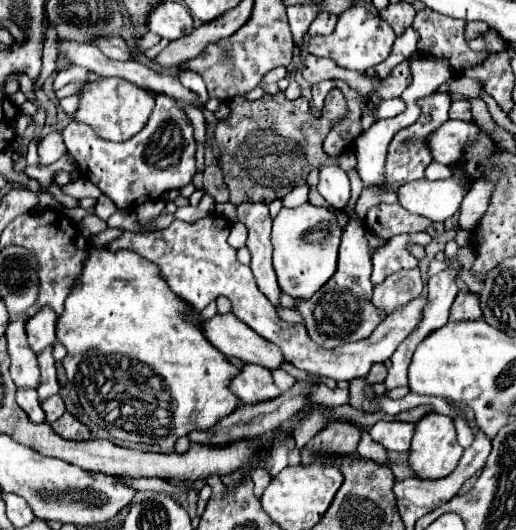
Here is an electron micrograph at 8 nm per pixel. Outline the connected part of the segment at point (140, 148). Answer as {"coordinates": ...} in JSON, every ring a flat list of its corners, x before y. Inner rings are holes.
{"coordinates":[[155,95,155,109,147,125,129,141,103,141,91,127,77,121,71,121,61,135,79,173,95,183,119,209,135,209,147,199,163,197,169,189,181,189,191,183,197,171,193,125,175,99,167,95]]}

